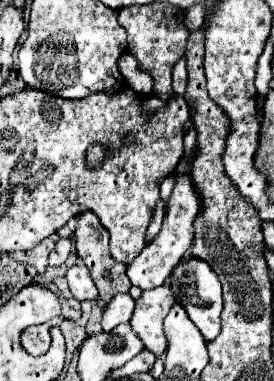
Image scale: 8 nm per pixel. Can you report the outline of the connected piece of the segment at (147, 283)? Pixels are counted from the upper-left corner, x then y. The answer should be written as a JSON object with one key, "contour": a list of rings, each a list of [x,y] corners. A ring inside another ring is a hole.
{"contour":[[[196,148],[193,150],[193,155],[190,157],[187,162],[188,171],[177,178],[177,184],[173,188],[173,194],[169,198],[169,204],[167,204],[165,216],[163,219],[163,224],[160,229],[157,238],[145,246],[145,250],[127,266],[127,276],[131,278],[133,284],[141,286],[143,290],[147,288],[155,288],[155,286],[161,286],[171,270],[179,264],[179,260],[183,258],[183,254],[187,250],[191,250],[191,236],[193,236],[193,220],[199,212],[199,196],[195,194],[195,188],[191,186],[191,164],[194,158]],[[187,232],[187,234],[183,234]]]}

